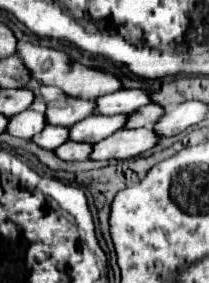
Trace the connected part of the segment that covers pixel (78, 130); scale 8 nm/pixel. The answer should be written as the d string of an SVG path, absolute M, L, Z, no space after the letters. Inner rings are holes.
M91 114L79 124L69 128L69 138L75 142L89 142L95 144L119 130L123 130L123 124L127 122L127 116L115 114L115 116L99 116Z

